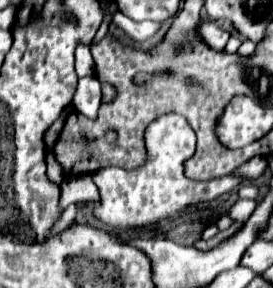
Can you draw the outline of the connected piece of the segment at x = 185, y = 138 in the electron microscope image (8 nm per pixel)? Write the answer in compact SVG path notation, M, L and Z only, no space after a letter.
M178 113L156 117L144 131L144 145L146 161L142 166L129 171L121 167L106 167L91 175L100 193L100 203L94 205L92 213L114 229L154 229L162 219L170 219L190 205L210 203L244 181L238 175L224 175L208 181L190 181L186 177L184 161L194 155L196 135L188 121Z

